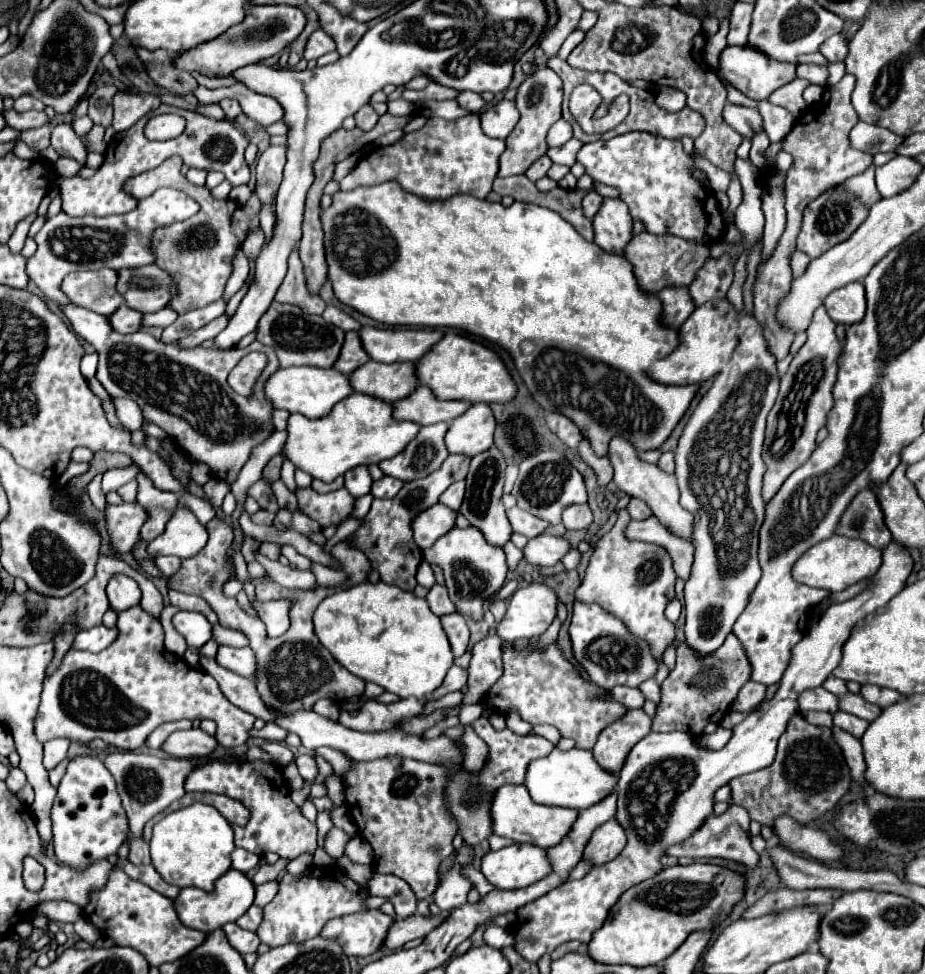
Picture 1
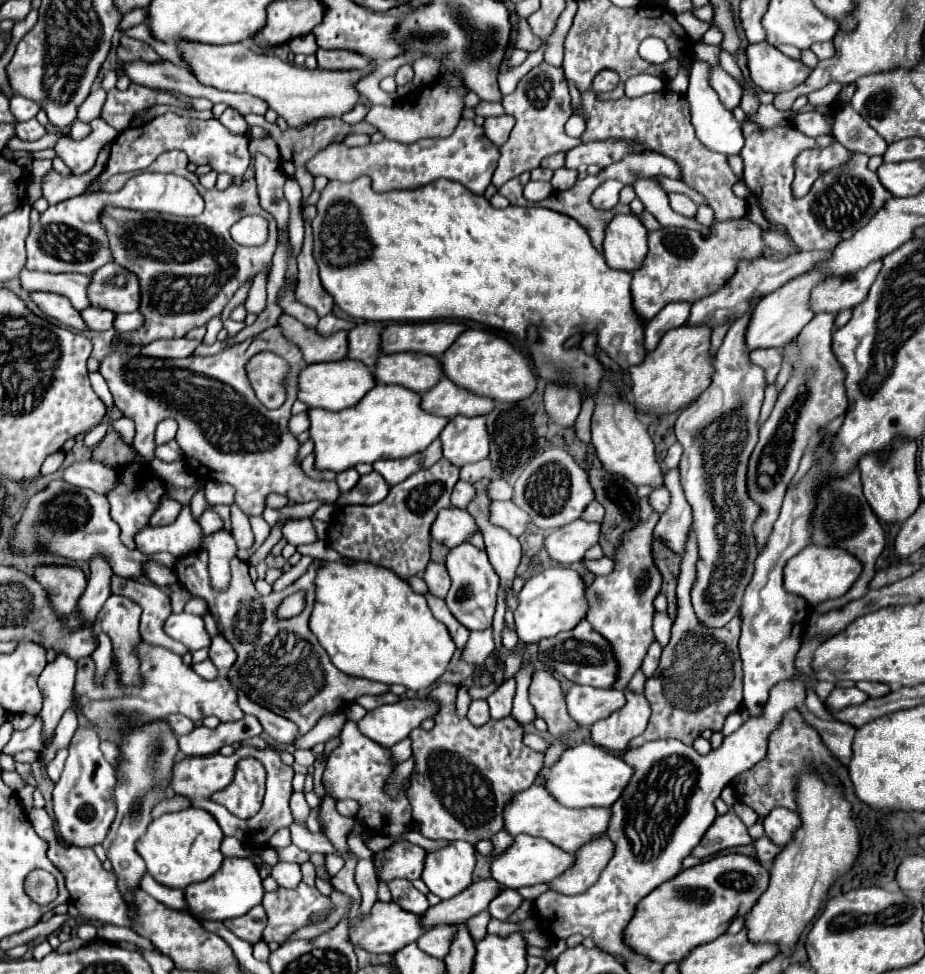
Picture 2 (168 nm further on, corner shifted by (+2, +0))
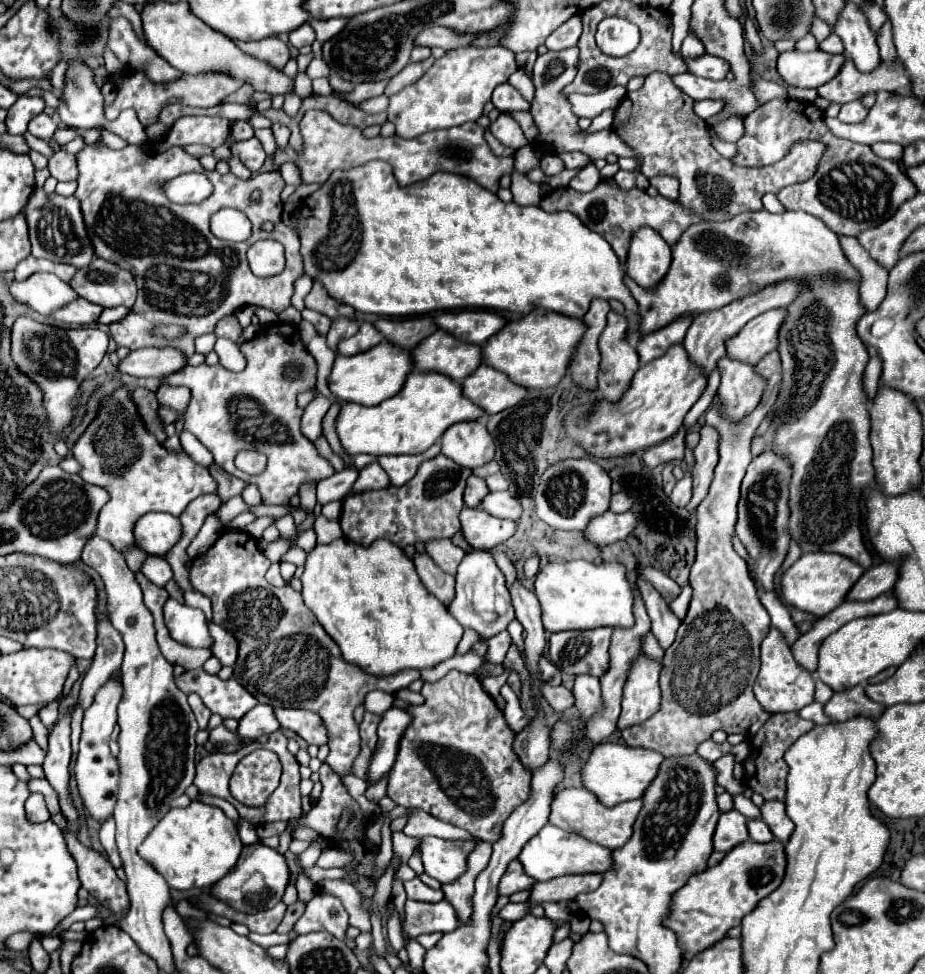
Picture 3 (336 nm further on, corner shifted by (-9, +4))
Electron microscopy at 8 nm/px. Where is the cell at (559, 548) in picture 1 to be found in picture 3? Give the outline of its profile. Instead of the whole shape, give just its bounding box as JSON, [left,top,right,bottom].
[583,511,635,547]

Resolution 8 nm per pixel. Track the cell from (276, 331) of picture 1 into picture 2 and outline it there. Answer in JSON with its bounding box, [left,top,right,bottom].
[278,315,348,363]

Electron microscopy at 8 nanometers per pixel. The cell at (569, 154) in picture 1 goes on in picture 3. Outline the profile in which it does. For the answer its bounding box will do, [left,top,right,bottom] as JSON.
[541,155,565,175]

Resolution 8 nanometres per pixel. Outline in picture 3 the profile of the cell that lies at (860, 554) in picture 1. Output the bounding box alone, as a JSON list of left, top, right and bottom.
[781,551,863,617]

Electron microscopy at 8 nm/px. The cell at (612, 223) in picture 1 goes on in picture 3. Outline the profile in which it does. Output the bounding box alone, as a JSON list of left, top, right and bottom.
[627,227,671,287]

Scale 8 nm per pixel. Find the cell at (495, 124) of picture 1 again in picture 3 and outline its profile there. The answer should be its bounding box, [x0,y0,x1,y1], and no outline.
[489,113,527,149]

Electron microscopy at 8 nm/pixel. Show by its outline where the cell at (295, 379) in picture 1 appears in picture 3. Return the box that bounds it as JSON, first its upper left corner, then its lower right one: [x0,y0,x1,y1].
[327,341,413,407]

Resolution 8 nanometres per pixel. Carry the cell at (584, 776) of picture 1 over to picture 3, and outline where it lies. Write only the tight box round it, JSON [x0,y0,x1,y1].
[581,743,665,807]

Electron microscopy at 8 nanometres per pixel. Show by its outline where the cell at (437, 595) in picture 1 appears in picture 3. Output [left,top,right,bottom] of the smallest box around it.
[425,539,465,575]

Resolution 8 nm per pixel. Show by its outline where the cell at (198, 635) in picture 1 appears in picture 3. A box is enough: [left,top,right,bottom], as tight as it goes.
[163,599,213,647]

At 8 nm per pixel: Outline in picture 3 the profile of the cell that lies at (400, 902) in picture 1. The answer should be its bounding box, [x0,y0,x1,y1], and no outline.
[405,877,443,903]

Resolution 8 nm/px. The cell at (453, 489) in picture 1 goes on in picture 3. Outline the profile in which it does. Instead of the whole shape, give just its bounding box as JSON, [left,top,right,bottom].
[465,475,489,507]

